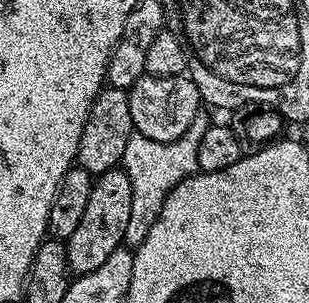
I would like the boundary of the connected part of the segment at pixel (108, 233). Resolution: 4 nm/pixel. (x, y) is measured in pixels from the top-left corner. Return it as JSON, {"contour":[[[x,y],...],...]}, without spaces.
{"contour":[[[122,168],[107,170],[95,175],[90,192],[90,201],[86,203],[86,212],[82,212],[82,221],[78,228],[66,239],[68,248],[68,269],[79,276],[86,272],[94,272],[108,259],[110,252],[121,249],[124,242],[126,224],[130,224],[130,208],[132,207],[132,189],[130,176]]]}

